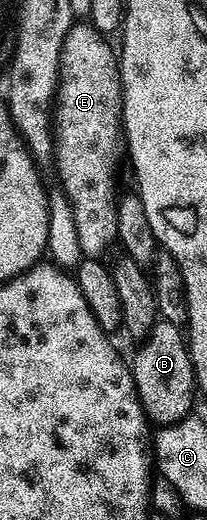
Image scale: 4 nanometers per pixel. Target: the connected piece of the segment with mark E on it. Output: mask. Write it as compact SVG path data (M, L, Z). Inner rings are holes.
M82 20L77 24L71 25L70 31L64 36L62 51L58 56L58 85L56 93L52 99L52 135L54 137L54 152L52 163L58 169L58 182L62 185L64 201L68 203L72 210L72 220L76 222L76 236L80 236L80 248L83 255L87 258L102 258L105 250L110 245L118 242L118 204L120 193L118 194L118 169L124 166L124 131L122 128L122 72L120 69L120 58L110 47L111 39L91 26L89 21Z

